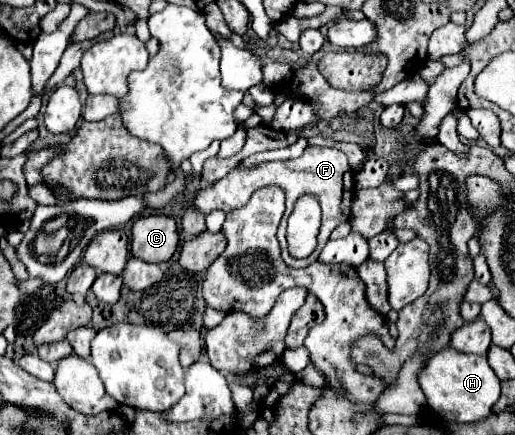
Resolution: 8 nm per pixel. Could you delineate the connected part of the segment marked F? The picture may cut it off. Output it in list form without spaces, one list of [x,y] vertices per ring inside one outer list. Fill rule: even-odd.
[[[307,145],[305,153],[299,159],[289,159],[289,161],[275,161],[275,163],[261,163],[253,169],[233,169],[227,177],[223,177],[221,181],[213,183],[207,189],[201,189],[197,193],[197,197],[193,201],[189,201],[189,207],[197,209],[203,215],[209,215],[211,211],[225,211],[231,213],[233,209],[239,209],[243,205],[247,205],[249,197],[253,191],[257,191],[259,187],[265,185],[277,185],[285,191],[287,197],[287,211],[285,211],[285,227],[279,227],[277,231],[277,239],[281,243],[281,257],[289,267],[307,267],[313,261],[317,261],[323,245],[329,241],[331,231],[349,219],[351,215],[351,201],[355,197],[355,185],[353,185],[353,171],[347,163],[347,155],[339,149],[331,149],[331,147],[317,147],[317,145]],[[303,193],[313,193],[319,197],[321,209],[323,209],[323,219],[321,219],[321,231],[319,231],[319,243],[317,249],[307,257],[307,259],[293,259],[287,251],[287,241],[285,241],[285,229],[287,229],[287,217],[293,211],[293,203],[297,201],[299,195]]]

